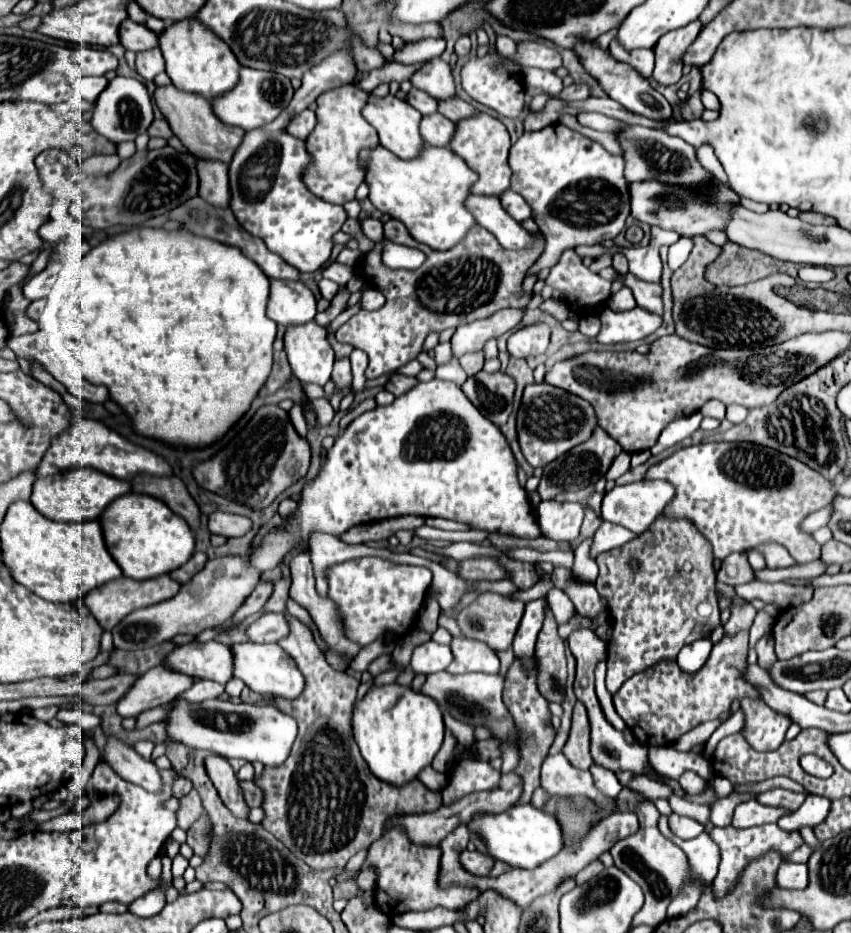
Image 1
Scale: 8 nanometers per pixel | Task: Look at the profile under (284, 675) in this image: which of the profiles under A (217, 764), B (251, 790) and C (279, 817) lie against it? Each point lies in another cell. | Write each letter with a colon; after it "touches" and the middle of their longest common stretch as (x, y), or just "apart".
A: apart
B: apart
C: touches (297, 669)

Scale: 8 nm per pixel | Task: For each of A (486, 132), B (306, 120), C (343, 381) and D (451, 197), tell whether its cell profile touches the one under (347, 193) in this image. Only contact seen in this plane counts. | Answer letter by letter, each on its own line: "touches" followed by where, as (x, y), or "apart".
A: apart
B: touches (314, 127)
C: apart
D: touches (361, 163)

